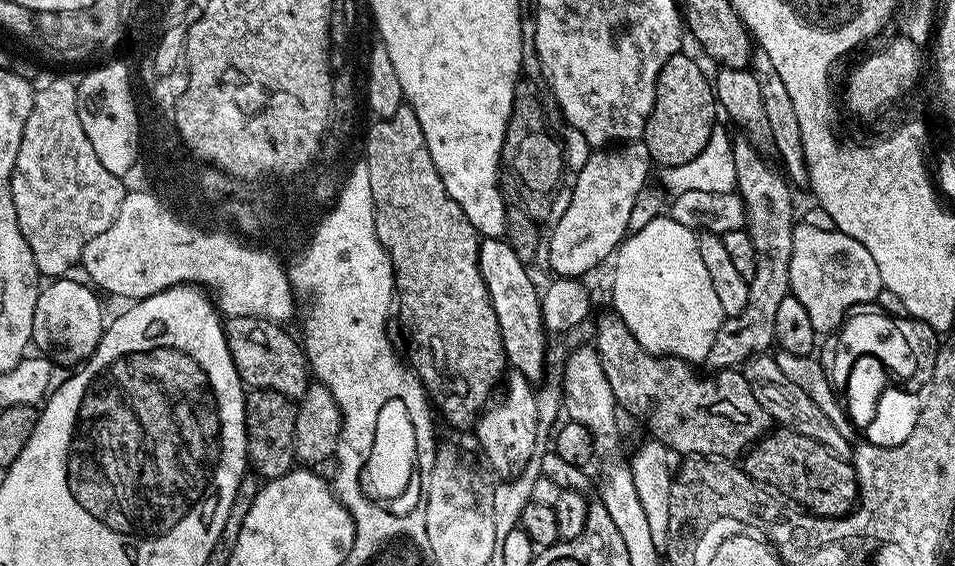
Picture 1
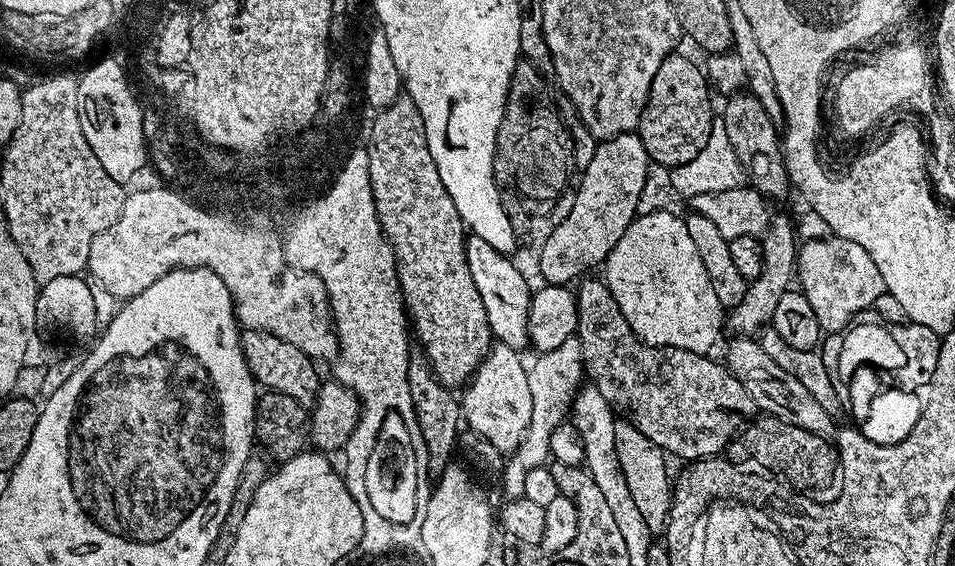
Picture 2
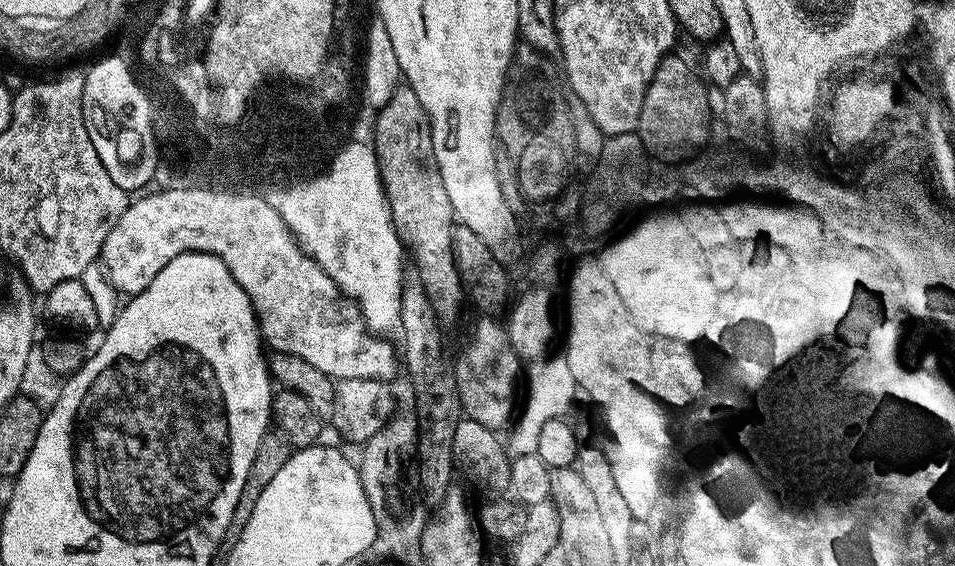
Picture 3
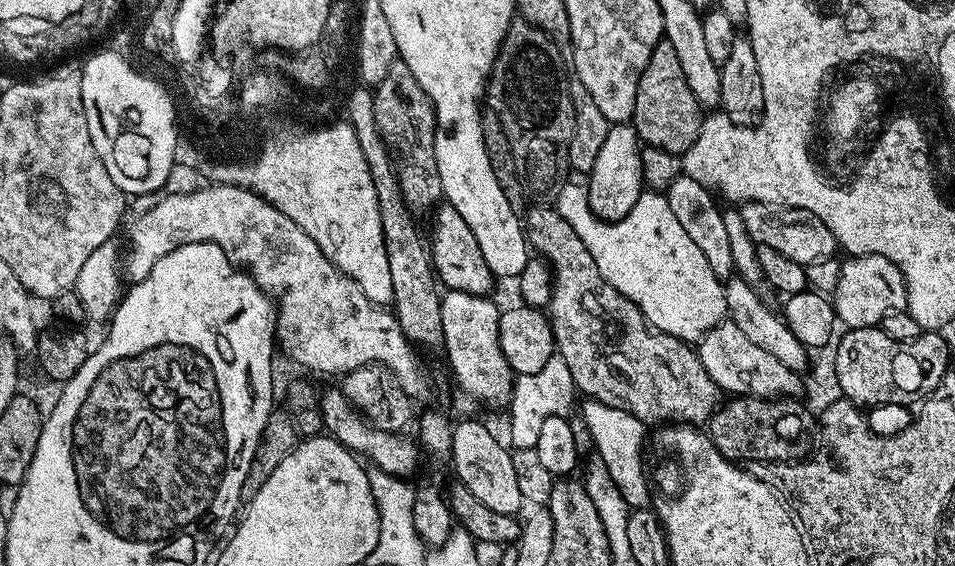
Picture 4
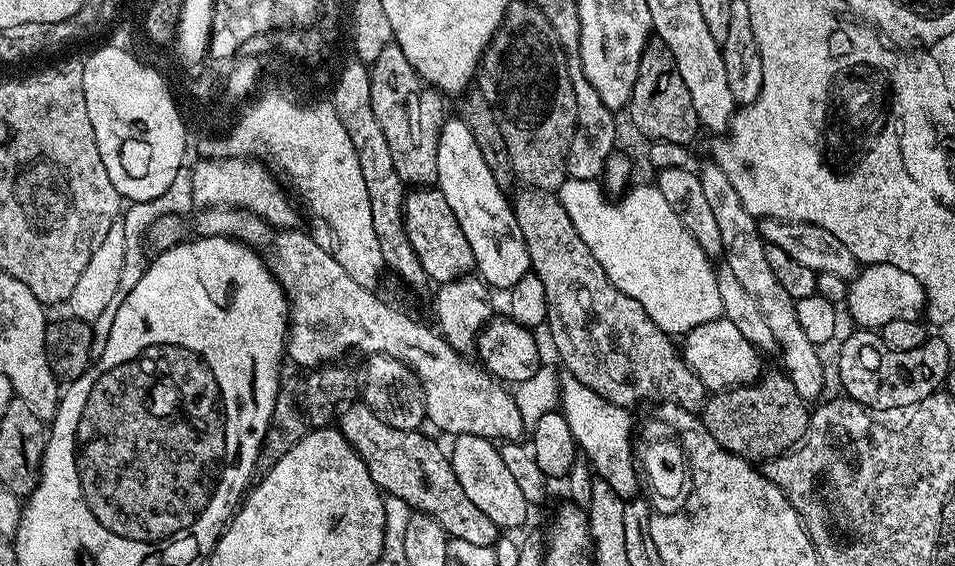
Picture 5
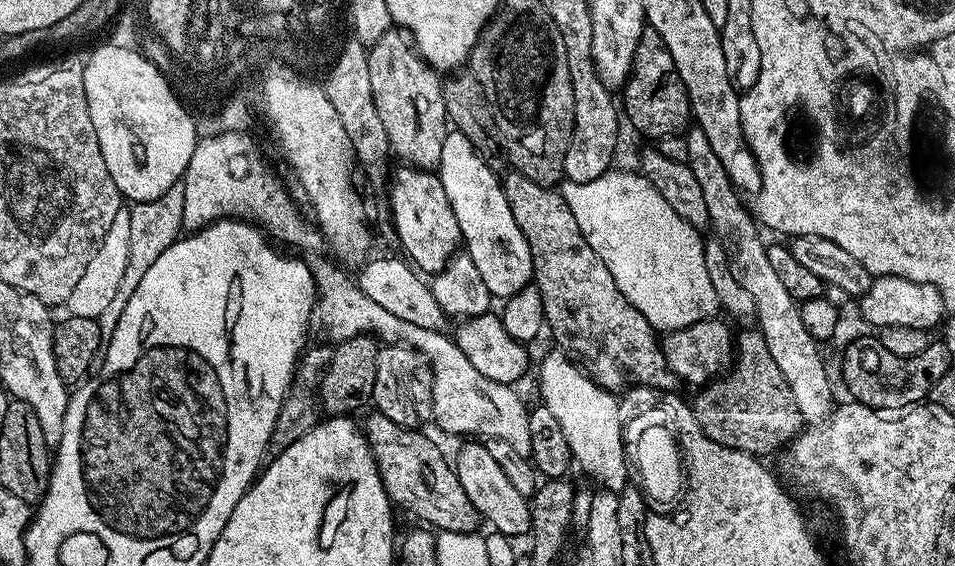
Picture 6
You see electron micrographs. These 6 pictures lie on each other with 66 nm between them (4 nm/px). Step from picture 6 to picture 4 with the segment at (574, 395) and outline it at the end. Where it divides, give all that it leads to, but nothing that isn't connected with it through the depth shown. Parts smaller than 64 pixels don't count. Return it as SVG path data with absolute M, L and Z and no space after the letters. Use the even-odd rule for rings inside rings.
M585 399L582 411L586 423L593 435L595 455L606 462L606 470L610 470L610 478L614 478L614 486L622 494L622 498L630 506L644 506L650 500L650 476L644 473L644 430L645 421L634 418L626 410L618 410L614 406L606 406L597 400Z

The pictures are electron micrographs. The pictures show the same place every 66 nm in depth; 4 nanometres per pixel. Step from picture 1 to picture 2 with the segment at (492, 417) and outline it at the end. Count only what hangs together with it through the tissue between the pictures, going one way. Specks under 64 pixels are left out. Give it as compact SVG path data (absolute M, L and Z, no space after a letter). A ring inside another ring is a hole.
M499 342L493 343L472 379L467 381L464 396L462 392L462 412L467 427L469 424L479 439L490 442L501 454L511 454L519 446L533 413L533 399L527 381L528 368L525 362L520 361L520 356L517 349Z

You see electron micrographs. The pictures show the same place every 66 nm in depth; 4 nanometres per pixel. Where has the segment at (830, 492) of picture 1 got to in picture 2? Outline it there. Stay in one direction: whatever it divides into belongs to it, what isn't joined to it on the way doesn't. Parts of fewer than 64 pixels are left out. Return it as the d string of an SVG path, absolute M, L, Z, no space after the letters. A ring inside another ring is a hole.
M760 414L728 445L726 459L733 466L744 466L747 460L753 460L758 467L769 468L769 473L779 474L796 481L797 487L821 491L832 484L834 464L840 461L840 454L830 443L829 437L810 434L810 430L802 430L802 426L790 426L790 422L782 422L773 416Z

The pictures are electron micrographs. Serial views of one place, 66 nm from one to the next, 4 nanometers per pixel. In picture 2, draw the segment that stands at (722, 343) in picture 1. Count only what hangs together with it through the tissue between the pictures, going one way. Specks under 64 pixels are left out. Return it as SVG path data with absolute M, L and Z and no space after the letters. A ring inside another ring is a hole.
M747 90L731 93L725 100L728 101L724 104L722 121L726 126L726 135L751 187L761 192L769 201L782 199L790 192L790 177L778 126L770 122L770 114L766 114L762 102ZM773 215L768 225L767 232L760 240L762 246L762 274L751 281L738 306L731 309L726 316L727 327L732 327L734 335L740 338L750 338L759 328L767 329L774 318L774 309L778 307L778 298L786 294L794 284L794 269L798 255L798 239L796 232L792 229L792 224L784 216Z

